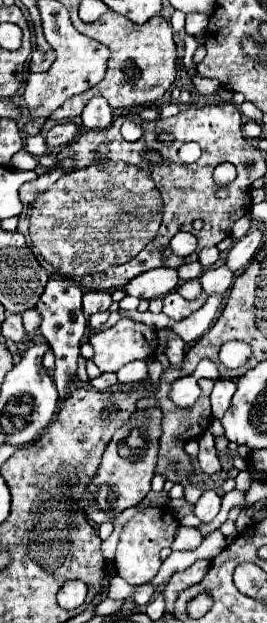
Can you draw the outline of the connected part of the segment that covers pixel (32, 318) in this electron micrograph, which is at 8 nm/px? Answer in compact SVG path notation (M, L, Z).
M28 309L22 313L22 319L24 319L24 329L26 331L34 331L38 325L40 325L40 313L36 309Z

